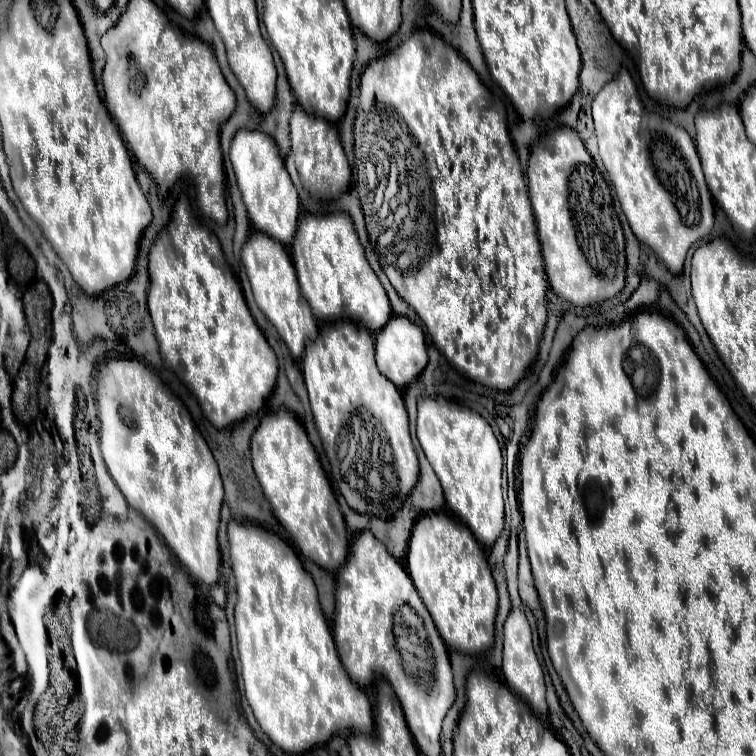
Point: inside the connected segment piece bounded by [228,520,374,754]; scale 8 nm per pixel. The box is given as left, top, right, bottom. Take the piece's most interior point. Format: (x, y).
(296, 686)

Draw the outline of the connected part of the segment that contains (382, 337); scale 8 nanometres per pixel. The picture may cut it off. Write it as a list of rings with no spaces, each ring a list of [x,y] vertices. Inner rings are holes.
[[[392,316],[388,324],[376,336],[376,364],[380,372],[392,380],[398,388],[404,388],[414,378],[418,378],[428,362],[424,332],[406,316]]]

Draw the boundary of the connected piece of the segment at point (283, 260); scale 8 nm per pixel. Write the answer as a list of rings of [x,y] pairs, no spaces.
[[[252,232],[248,242],[242,248],[242,264],[252,284],[252,292],[254,292],[254,300],[258,308],[274,324],[280,338],[290,348],[290,354],[294,358],[300,358],[304,352],[306,340],[314,340],[318,328],[316,328],[316,320],[312,316],[310,306],[302,298],[302,292],[298,288],[298,278],[296,278],[296,272],[294,272],[294,266],[286,248],[278,244],[278,240],[262,232]]]

